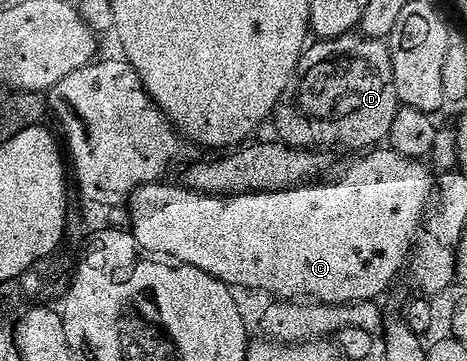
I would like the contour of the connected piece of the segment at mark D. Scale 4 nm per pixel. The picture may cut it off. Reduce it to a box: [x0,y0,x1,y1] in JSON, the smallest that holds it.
[272,34,399,150]

